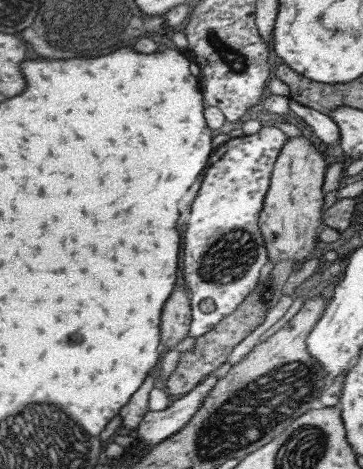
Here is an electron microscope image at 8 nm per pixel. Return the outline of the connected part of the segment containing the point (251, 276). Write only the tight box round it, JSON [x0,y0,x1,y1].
[182,125,288,338]

